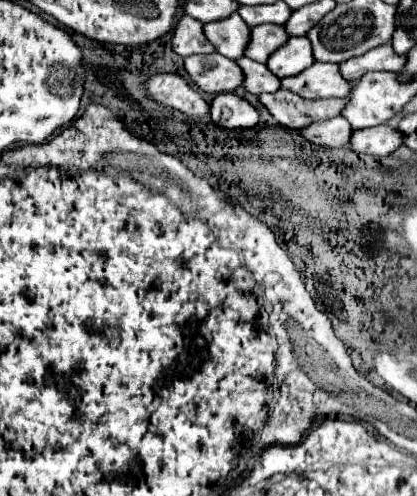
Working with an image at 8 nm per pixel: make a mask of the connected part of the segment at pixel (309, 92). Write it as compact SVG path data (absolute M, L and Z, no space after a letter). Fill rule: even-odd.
M313 63L307 71L281 79L281 89L287 89L303 99L321 97L347 97L351 85L339 75L339 65L335 63Z

